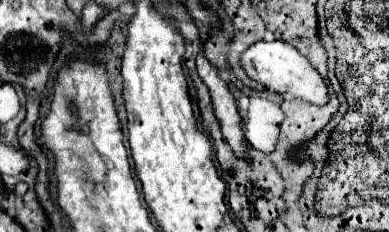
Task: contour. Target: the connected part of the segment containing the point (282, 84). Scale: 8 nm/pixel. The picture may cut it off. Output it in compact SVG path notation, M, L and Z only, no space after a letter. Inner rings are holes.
M282 40L252 44L242 56L242 66L250 78L264 84L270 92L278 92L278 94L290 96L290 98L302 98L302 100L318 104L318 106L328 104L330 96L328 96L328 84L324 82L324 78L304 56L300 56L300 52L296 48L292 48L290 44L286 44Z

